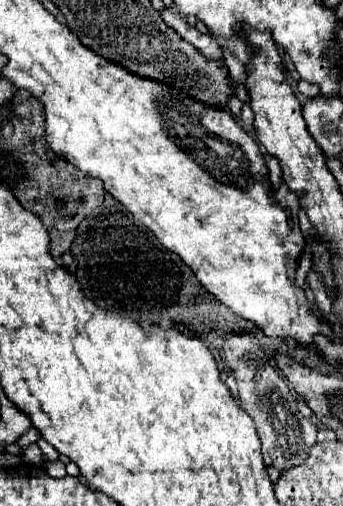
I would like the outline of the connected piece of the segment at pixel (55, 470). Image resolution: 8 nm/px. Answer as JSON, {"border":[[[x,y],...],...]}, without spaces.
{"border":[[[55,460],[55,462],[45,462],[45,470],[51,478],[65,478],[67,472],[65,472],[65,464],[61,460]]]}

